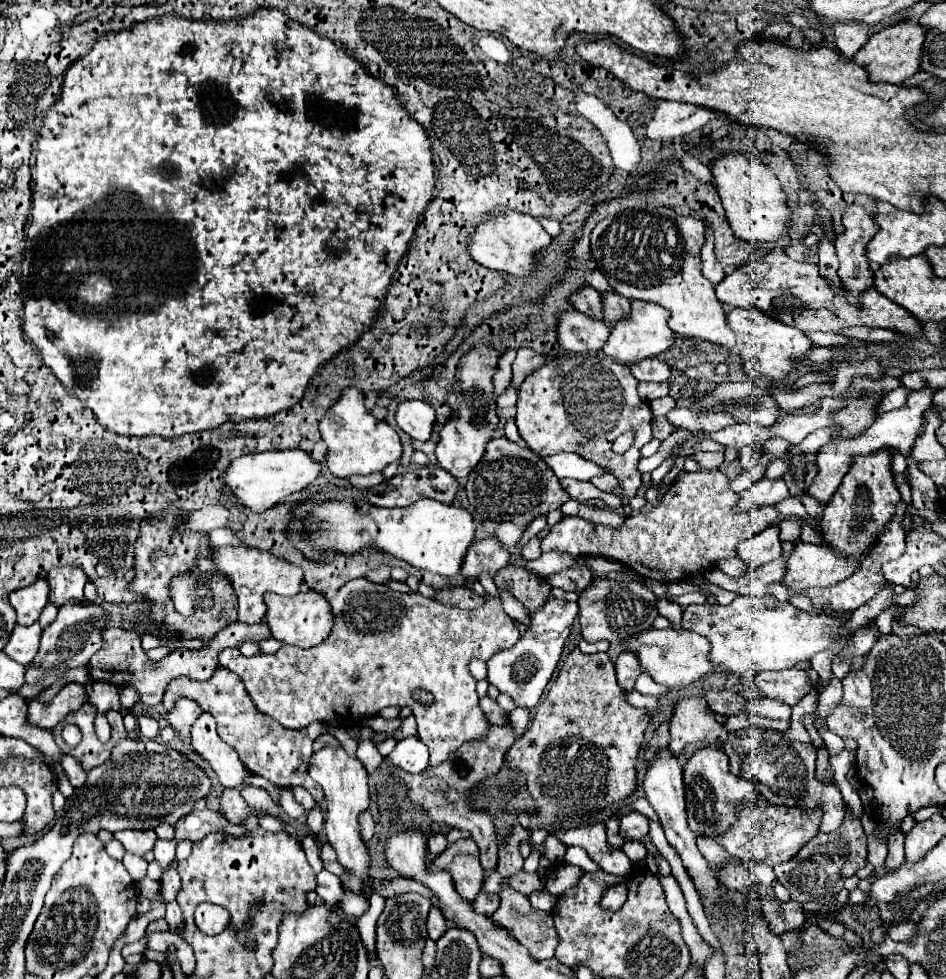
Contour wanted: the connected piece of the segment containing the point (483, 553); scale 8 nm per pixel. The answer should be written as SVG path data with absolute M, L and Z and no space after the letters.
M488 537L470 545L462 561L460 575L466 581L478 581L482 573L494 575L498 573L498 569L504 569L508 561L510 561L510 553L504 549L504 545L498 539Z

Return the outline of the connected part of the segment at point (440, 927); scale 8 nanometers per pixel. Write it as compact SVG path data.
M432 907L430 913L428 913L428 937L434 939L434 941L438 941L438 937L440 937L446 929L448 929L448 923L446 923L446 919L442 917L440 909Z

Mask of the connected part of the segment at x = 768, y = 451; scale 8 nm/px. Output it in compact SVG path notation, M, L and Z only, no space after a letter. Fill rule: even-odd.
M768 439L764 443L764 459L772 461L772 459L784 459L788 455L788 441L784 439Z

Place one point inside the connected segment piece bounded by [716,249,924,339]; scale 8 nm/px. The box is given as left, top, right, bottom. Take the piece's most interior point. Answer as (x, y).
(794, 293)

